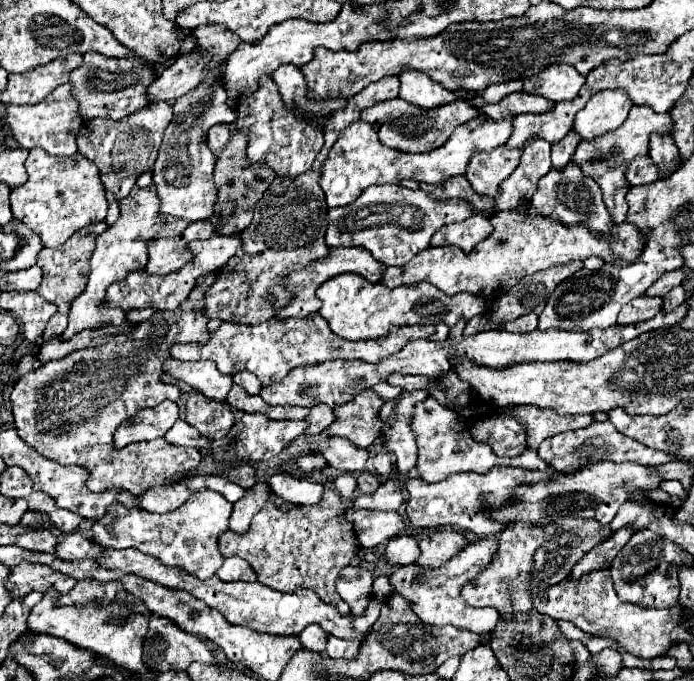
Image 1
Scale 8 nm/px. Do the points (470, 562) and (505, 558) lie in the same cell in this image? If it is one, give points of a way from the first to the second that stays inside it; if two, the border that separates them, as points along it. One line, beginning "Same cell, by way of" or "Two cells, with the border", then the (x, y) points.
Two cells, with the border (461, 588), (475, 578), (480, 571), (485, 570), (488, 565), (491, 565), (491, 560), (495, 556), (498, 546), (498, 542), (495, 539)

